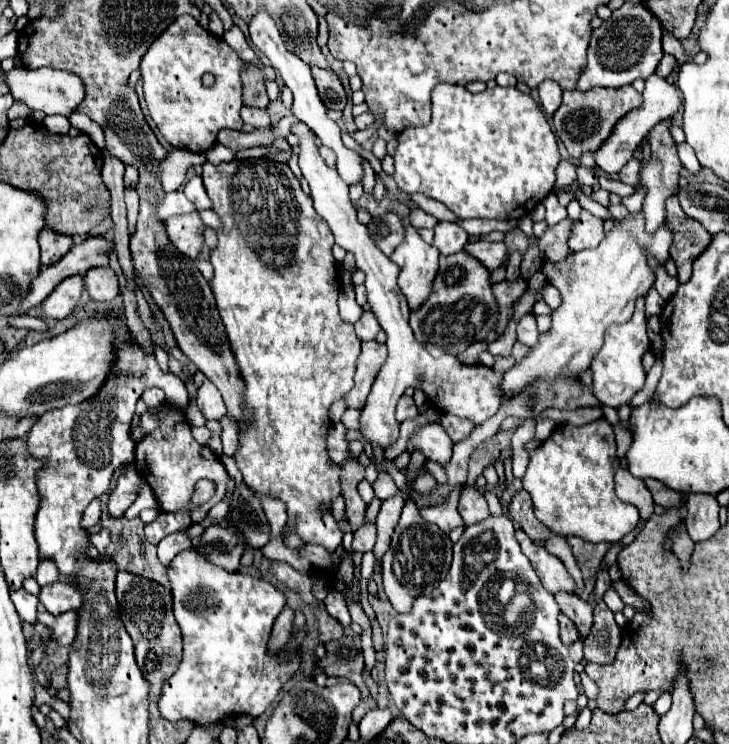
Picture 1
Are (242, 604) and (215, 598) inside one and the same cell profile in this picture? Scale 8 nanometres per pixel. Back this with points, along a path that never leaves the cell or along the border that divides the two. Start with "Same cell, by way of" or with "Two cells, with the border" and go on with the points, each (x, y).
Same cell, by way of (227, 598)

